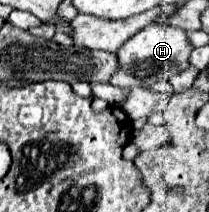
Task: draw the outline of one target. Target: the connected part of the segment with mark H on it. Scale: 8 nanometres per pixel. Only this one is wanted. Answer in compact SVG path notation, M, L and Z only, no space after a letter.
M156 22L140 30L136 36L132 36L118 52L120 60L120 70L112 76L110 84L126 88L126 86L146 86L150 88L152 84L160 80L170 80L172 76L184 72L188 68L188 56L192 54L192 44L186 36L184 30L172 28L168 24Z

